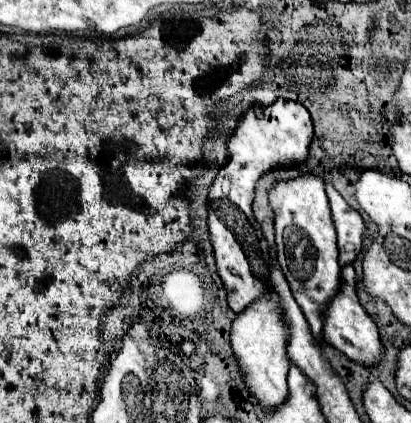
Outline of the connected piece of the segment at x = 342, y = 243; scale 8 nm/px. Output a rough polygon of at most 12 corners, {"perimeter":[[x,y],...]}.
{"perimeter":[[325,186],[337,228],[339,264],[361,252],[367,226],[333,186]]}

